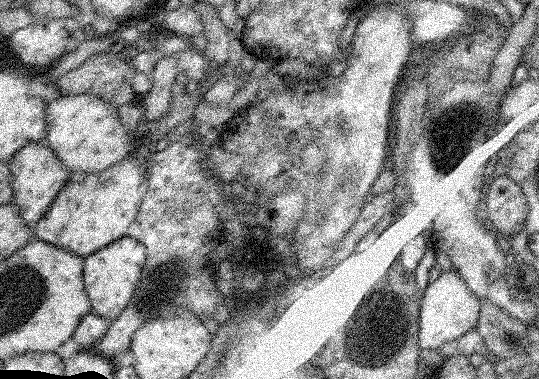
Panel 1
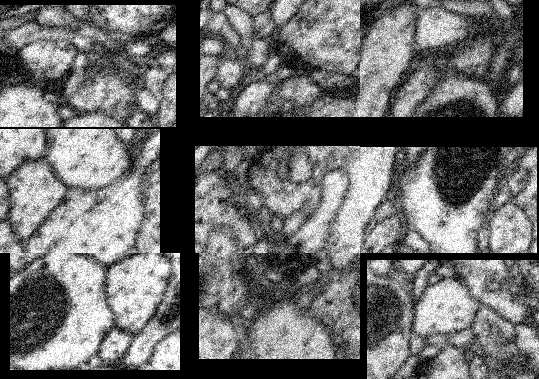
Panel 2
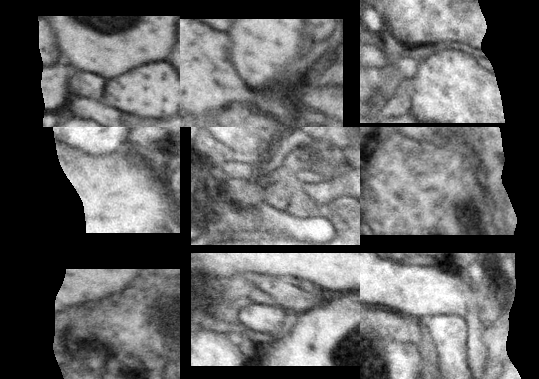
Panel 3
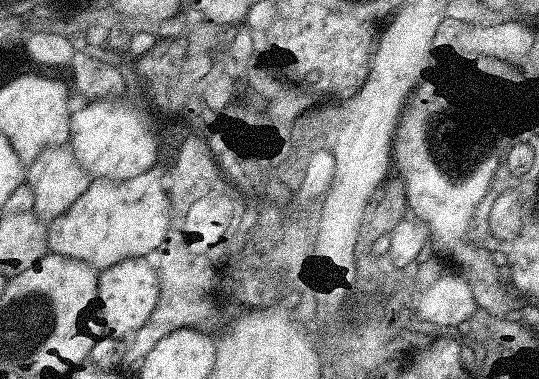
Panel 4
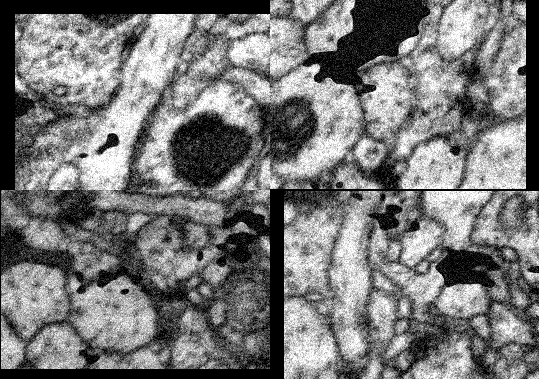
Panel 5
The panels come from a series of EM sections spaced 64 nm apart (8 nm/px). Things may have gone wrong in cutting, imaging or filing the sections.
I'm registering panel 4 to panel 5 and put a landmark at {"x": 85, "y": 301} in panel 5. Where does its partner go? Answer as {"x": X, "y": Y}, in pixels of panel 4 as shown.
{"x": 88, "y": 119}

